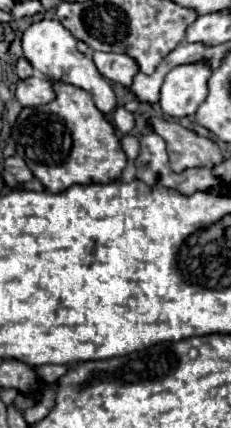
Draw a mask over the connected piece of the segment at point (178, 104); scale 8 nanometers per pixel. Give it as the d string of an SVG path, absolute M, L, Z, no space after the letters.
M186 64L170 70L160 90L162 112L174 118L194 114L208 94L210 74L212 70L208 64Z

